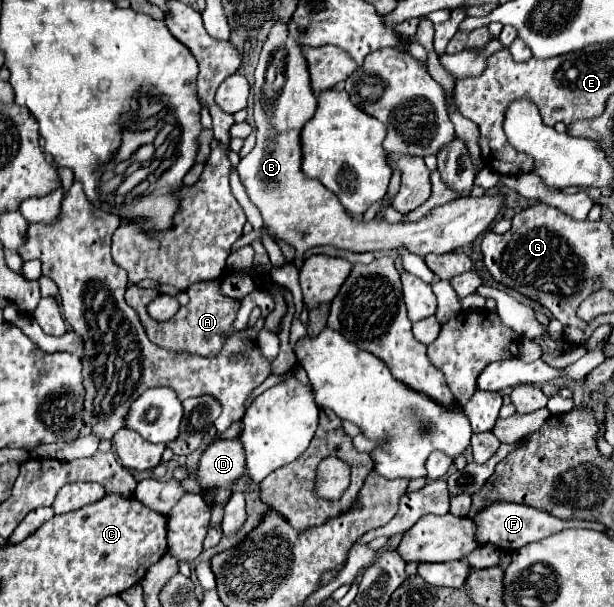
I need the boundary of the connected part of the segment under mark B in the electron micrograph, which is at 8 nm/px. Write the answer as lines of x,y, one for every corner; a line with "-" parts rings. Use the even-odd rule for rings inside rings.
280,18
274,22
262,46
254,78
254,120
258,140
254,150
240,160
238,174
250,200
262,212
266,228
296,248
293,263
298,271
304,264
304,252
324,244
348,252
382,252
404,246
408,252
422,258
430,252
448,254
464,244
470,244
478,234
482,234
502,208
504,196
500,194
482,198
470,196
438,206
416,222
388,224
386,220
352,220
344,206
340,206
336,194
324,190
322,182
302,174
300,132
316,112
316,96
310,88
308,62
302,52
302,42
290,36
288,22
282,22

